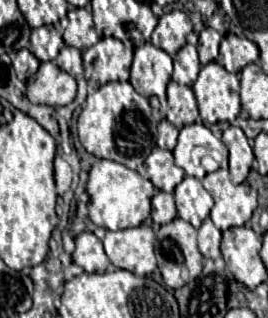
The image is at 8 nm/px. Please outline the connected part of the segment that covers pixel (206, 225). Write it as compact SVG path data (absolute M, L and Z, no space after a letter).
M209 218L203 220L201 228L199 228L199 250L205 258L219 258L219 242L221 242L221 232L213 226L213 222Z

